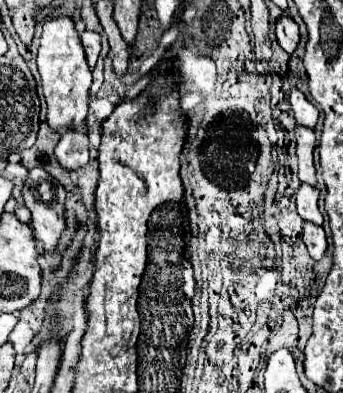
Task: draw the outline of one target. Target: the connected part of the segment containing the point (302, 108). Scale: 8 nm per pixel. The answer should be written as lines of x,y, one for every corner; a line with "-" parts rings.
292,89
292,93
290,93
290,105
292,105
292,111
294,111
296,123
314,129
314,125
318,121
318,109
306,99
306,95
302,91

